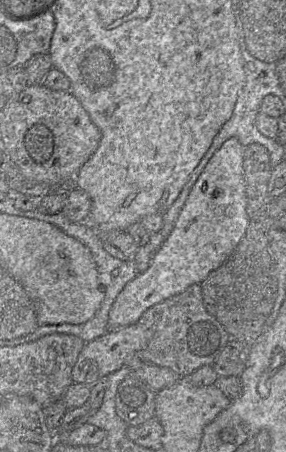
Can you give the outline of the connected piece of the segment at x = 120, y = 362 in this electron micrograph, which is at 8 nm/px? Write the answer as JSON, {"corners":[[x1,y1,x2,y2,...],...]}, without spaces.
{"corners":[[136,323,121,329,109,330,106,334,85,343,72,370,73,383,95,385,101,378,123,367,130,354,145,350,152,336,151,330]]}

